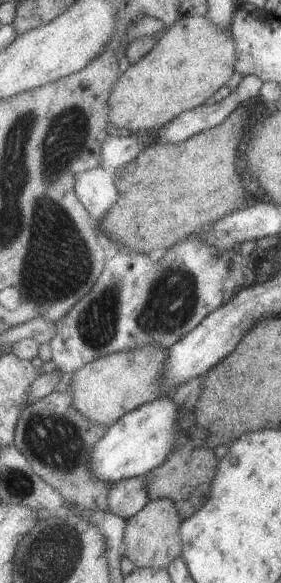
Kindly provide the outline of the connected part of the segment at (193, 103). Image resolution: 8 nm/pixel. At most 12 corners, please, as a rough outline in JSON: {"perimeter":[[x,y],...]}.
{"perimeter":[[183,16],[109,98],[111,124],[163,128],[235,72],[230,30]]}

